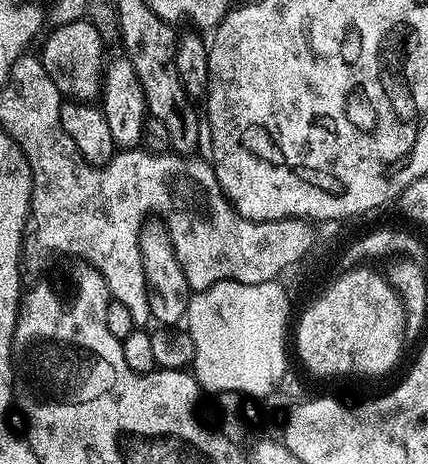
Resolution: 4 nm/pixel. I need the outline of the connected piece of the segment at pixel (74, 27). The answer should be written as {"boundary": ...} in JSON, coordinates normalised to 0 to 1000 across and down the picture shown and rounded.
{"boundary":[[[206,41],[166,45],[152,54],[131,54],[112,82],[100,82],[103,99],[89,108],[93,131],[107,144],[107,162],[136,188],[143,211],[171,218],[213,220],[215,207],[238,192],[238,159],[248,103],[234,71],[206,47]]]}

